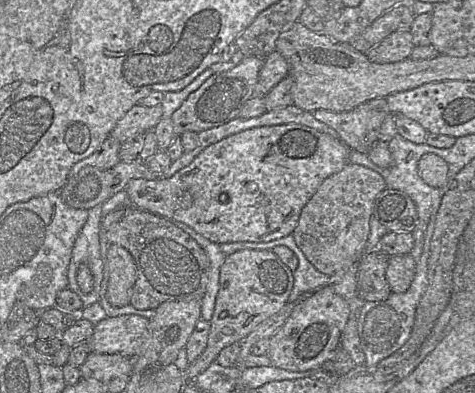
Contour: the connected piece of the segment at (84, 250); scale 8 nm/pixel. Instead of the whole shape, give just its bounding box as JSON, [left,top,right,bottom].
[67,205,103,307]

